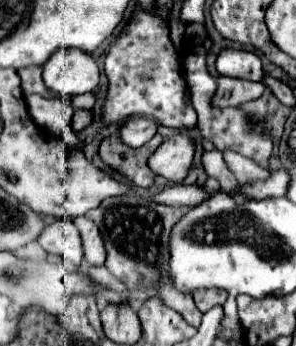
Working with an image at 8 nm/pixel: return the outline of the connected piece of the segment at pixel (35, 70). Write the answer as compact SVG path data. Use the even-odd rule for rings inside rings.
M30 65L18 71L18 77L22 79L22 91L24 95L42 95L48 99L58 99L62 95L50 93L50 89L46 89L46 85L42 83L42 67L40 65Z

